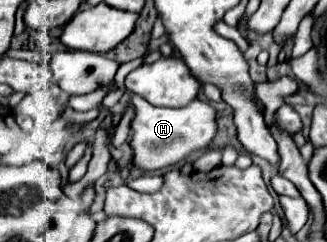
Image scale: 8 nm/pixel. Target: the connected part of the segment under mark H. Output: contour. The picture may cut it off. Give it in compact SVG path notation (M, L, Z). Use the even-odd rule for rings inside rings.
M132 93L130 101L134 105L134 119L132 119L132 139L130 147L134 151L134 163L144 171L154 171L162 167L170 167L190 155L196 149L208 147L212 137L216 135L216 111L204 101L192 101L186 107L156 107L150 105L140 95Z

